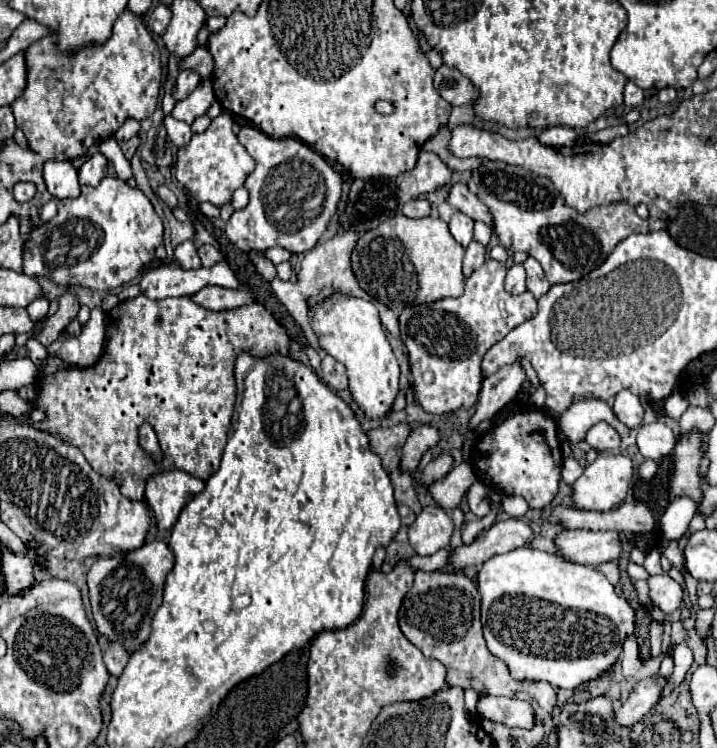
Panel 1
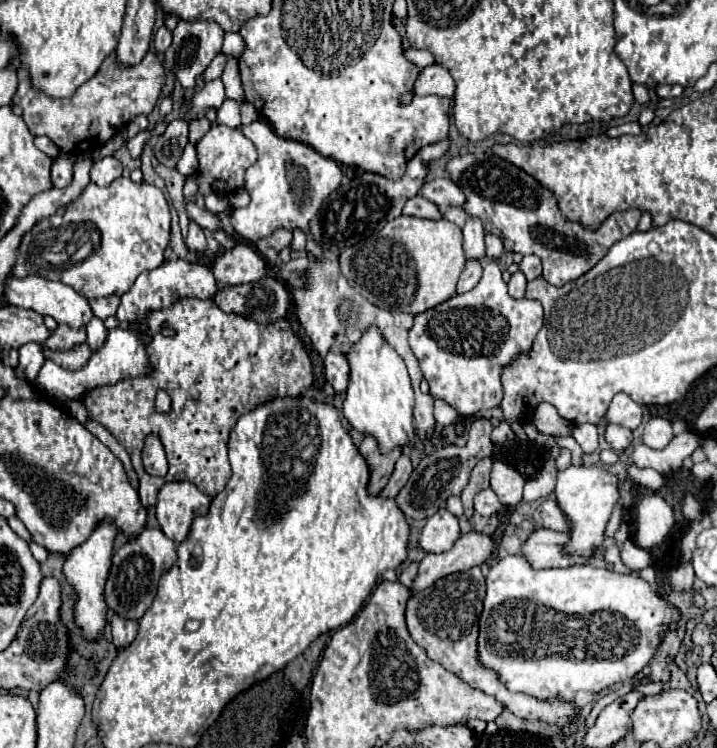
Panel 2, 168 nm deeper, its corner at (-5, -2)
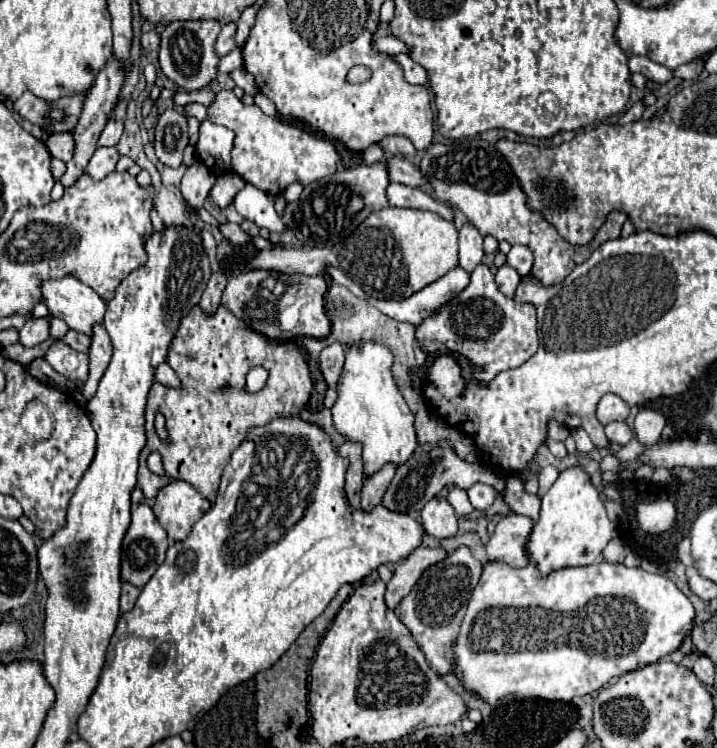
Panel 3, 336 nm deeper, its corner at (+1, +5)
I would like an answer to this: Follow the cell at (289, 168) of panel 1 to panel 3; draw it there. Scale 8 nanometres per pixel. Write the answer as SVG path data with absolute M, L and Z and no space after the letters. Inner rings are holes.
M220 90L214 102L208 106L208 120L234 130L232 170L240 174L248 184L266 190L272 196L282 194L292 182L300 180L310 184L336 172L338 150L322 136L316 136L304 128L294 128L280 118L266 116L258 106L246 106L232 90Z

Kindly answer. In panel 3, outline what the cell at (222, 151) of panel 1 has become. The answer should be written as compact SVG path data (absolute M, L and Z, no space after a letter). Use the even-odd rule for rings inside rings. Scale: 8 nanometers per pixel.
M204 120L200 124L200 140L196 144L198 156L204 158L202 162L216 174L224 174L230 170L230 150L234 142L234 132L218 126L210 120Z

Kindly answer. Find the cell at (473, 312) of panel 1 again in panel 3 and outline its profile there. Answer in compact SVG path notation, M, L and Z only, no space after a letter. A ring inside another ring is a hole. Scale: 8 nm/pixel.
M480 264L470 274L470 284L418 326L416 340L428 354L456 352L466 356L474 366L480 366L474 370L474 376L488 382L496 372L524 364L538 350L536 308L532 308L532 304L516 304L512 298L506 298L496 288L490 268Z

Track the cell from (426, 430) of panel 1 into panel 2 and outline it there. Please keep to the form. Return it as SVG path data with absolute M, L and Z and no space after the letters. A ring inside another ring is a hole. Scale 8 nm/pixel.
M404 453L398 461L396 461L396 469L388 481L388 485L384 487L384 491L380 493L382 497L396 497L398 491L406 485L408 477L412 475L412 463L410 463L410 457Z

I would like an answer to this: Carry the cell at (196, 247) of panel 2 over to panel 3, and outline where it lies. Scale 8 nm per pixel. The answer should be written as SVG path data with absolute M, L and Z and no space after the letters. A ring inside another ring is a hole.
M196 160L186 170L186 174L182 178L182 186L180 186L186 204L192 206L192 208L196 208L196 210L202 208L206 196L210 194L212 186L214 186L214 182L216 182L214 172L208 166L204 166L200 160Z

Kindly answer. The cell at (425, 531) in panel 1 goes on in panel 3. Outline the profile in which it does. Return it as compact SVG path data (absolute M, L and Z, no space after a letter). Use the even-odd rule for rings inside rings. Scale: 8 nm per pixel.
M432 498L424 508L422 508L422 526L426 534L434 538L450 538L456 536L458 524L456 524L456 514L454 508L446 498Z

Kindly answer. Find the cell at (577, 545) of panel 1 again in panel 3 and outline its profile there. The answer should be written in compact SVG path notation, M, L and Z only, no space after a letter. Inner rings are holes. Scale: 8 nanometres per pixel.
M508 514L496 524L494 534L486 544L488 562L504 562L512 568L522 568L528 564L528 554L524 552L524 540L532 530L532 520L520 514Z

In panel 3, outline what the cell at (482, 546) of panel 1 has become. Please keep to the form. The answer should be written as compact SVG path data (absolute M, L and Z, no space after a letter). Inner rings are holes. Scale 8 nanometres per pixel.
M420 546L416 548L406 560L402 560L402 564L396 566L394 570L394 576L392 580L386 584L386 594L384 594L384 602L388 608L396 608L396 604L408 596L408 592L412 590L412 586L416 584L416 580L422 576L422 572L444 560L446 552L442 548L426 548L426 546Z

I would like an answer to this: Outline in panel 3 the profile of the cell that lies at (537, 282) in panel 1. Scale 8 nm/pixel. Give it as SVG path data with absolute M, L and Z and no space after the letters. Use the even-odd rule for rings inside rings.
M512 246L512 250L506 254L506 264L516 268L520 276L526 276L532 268L532 252L524 246Z

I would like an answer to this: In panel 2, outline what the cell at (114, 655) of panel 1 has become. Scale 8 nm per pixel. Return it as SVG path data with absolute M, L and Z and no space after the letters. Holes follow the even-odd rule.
M118 615L112 617L112 637L118 651L128 647L136 639L136 631L138 631L138 623L130 623Z

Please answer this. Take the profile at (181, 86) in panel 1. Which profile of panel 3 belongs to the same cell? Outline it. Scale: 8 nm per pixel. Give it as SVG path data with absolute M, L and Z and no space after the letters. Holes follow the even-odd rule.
M228 22L228 24L222 28L222 32L220 32L218 40L216 40L216 52L218 52L220 56L228 54L228 52L236 46L234 36L236 36L236 22Z

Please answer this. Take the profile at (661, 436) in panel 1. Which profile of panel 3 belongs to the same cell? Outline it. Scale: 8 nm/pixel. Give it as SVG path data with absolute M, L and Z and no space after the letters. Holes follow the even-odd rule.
M642 408L638 414L636 414L636 420L634 420L634 432L636 432L636 438L642 442L642 444L654 444L660 440L660 434L664 430L664 416L652 408Z

